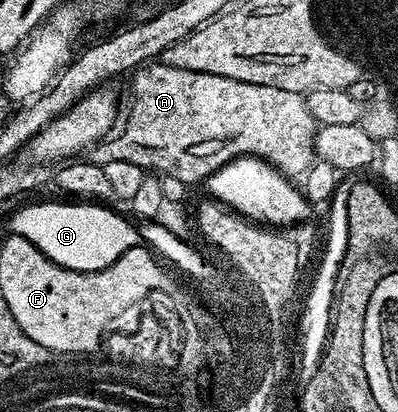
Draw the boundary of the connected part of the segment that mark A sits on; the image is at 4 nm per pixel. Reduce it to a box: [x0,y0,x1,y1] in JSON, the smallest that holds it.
[91,62,318,185]

